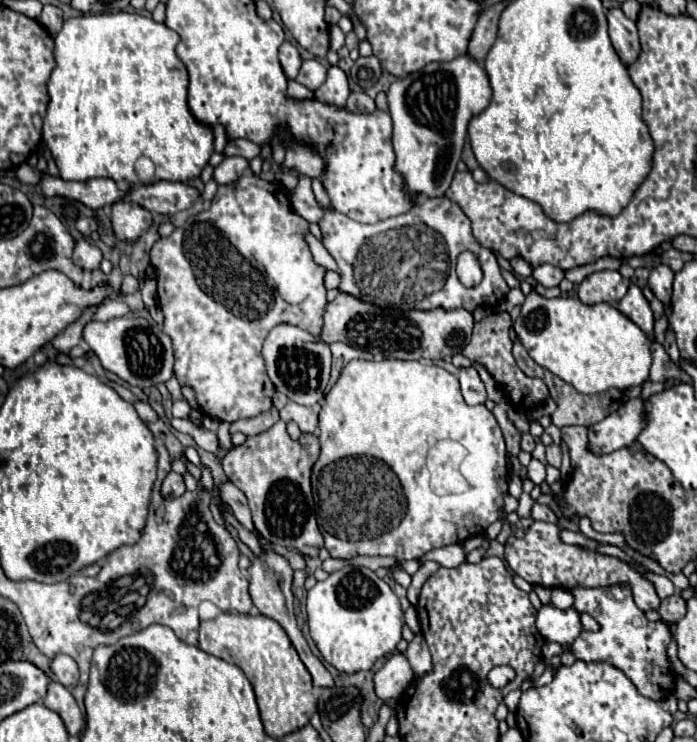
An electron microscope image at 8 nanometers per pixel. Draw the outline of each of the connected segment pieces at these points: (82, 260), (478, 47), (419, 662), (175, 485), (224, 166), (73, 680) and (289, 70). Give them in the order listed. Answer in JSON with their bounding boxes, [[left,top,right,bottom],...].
[[74,240,102,272],[468,2,506,64],[404,634,432,676],[160,472,186,498],[214,158,248,184],[52,656,80,690],[280,42,302,80]]

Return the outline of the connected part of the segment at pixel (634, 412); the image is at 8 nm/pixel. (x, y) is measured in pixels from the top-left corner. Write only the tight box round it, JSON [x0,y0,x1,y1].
[588,398,644,454]

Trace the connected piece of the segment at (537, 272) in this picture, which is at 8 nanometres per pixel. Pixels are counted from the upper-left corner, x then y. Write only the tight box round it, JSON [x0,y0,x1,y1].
[532,264,564,286]

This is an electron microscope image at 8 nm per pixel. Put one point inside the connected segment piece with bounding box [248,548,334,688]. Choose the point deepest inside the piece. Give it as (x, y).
(270, 573)

